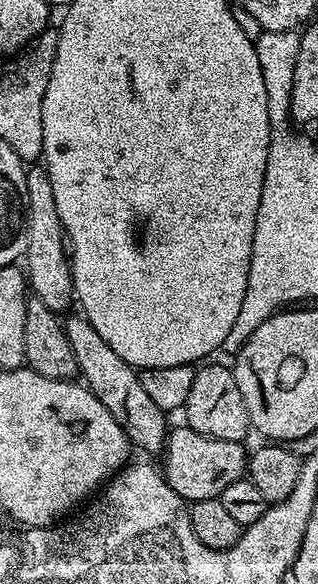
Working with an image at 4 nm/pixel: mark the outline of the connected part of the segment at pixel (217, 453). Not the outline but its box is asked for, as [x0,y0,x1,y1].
[160,428,248,502]

